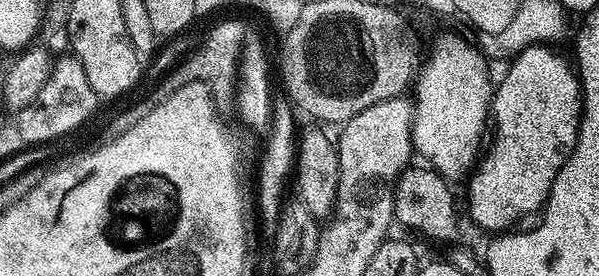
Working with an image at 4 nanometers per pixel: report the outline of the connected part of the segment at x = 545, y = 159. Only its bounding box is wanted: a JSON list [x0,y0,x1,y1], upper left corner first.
[466,44,582,235]

